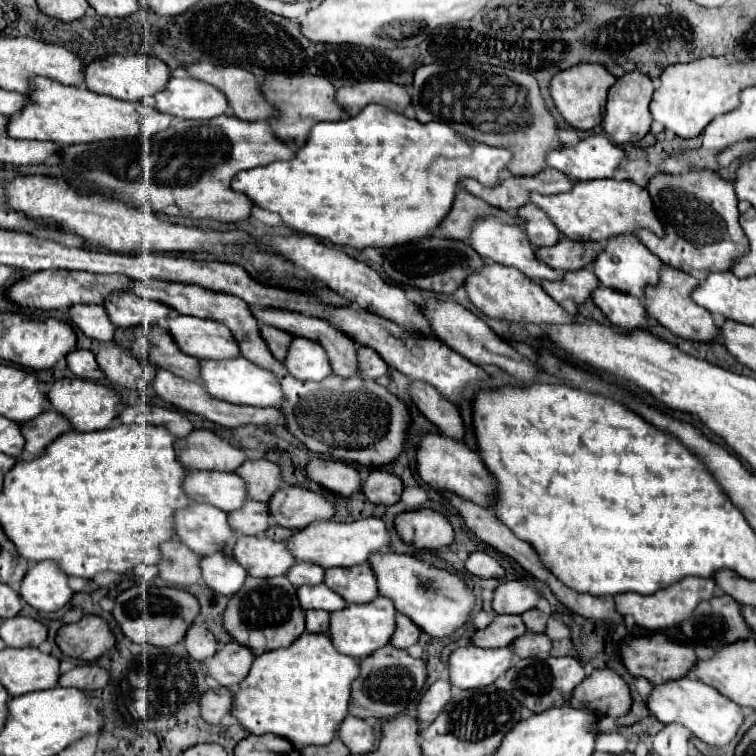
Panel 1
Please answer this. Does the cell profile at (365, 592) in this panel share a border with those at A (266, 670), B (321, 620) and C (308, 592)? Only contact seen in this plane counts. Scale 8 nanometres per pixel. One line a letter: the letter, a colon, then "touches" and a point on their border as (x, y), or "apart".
A: apart
B: apart
C: touches (335, 592)

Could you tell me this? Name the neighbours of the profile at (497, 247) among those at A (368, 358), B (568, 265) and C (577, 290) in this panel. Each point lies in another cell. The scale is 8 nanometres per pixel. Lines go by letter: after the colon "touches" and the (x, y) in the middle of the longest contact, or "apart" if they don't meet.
A: apart
B: touches (546, 263)
C: touches (553, 280)

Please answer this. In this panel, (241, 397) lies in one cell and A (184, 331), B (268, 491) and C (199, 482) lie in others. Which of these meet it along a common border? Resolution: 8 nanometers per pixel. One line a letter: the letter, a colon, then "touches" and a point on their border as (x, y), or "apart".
A: touches (218, 359)
B: apart
C: apart

